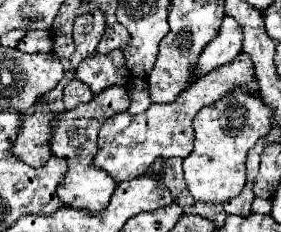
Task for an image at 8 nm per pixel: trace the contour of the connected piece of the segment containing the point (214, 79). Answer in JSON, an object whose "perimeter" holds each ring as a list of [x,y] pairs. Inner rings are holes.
{"perimeter":[[[244,52],[236,56],[230,64],[200,76],[186,92],[178,96],[178,100],[170,104],[152,104],[146,112],[138,116],[122,112],[114,116],[114,120],[108,120],[102,126],[102,132],[98,136],[98,154],[94,158],[94,164],[106,170],[114,180],[126,182],[126,180],[142,176],[160,158],[166,160],[172,156],[178,156],[178,158],[190,156],[192,142],[194,142],[192,120],[196,118],[198,110],[222,100],[226,94],[234,92],[234,88],[242,88],[244,92],[252,96],[260,96],[254,62]]]}

